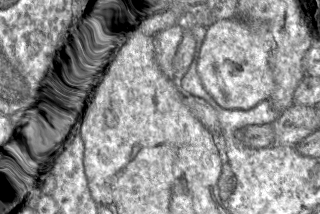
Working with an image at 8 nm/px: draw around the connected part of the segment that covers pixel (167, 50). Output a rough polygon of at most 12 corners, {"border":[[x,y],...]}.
{"border":[[175,24],[153,35],[162,73],[175,79],[173,58],[184,28]]}

